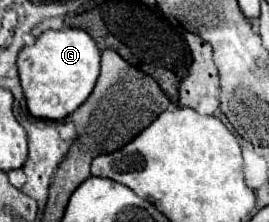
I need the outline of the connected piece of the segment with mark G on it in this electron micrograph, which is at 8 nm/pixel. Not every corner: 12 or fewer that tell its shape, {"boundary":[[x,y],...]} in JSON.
{"boundary":[[45,30],[17,68],[29,114],[63,120],[95,88],[101,52]]}

